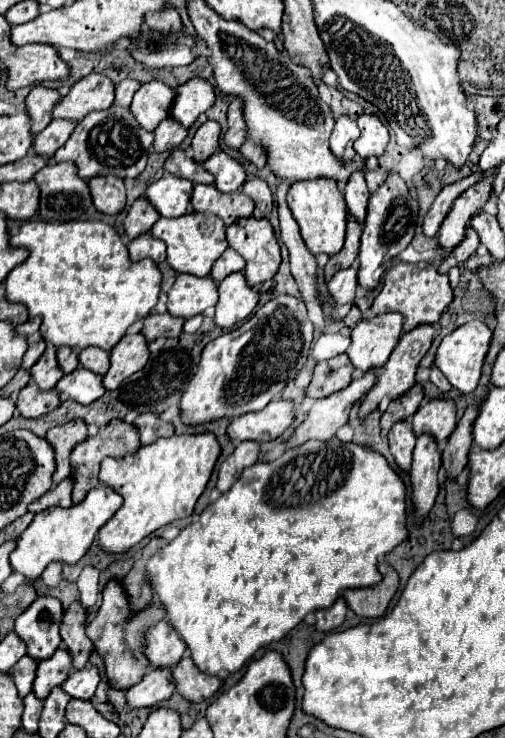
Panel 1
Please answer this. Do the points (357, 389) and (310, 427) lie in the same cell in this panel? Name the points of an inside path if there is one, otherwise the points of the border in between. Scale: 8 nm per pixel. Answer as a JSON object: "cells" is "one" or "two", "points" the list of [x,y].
{"cells":"one","points":[[334,411]]}

